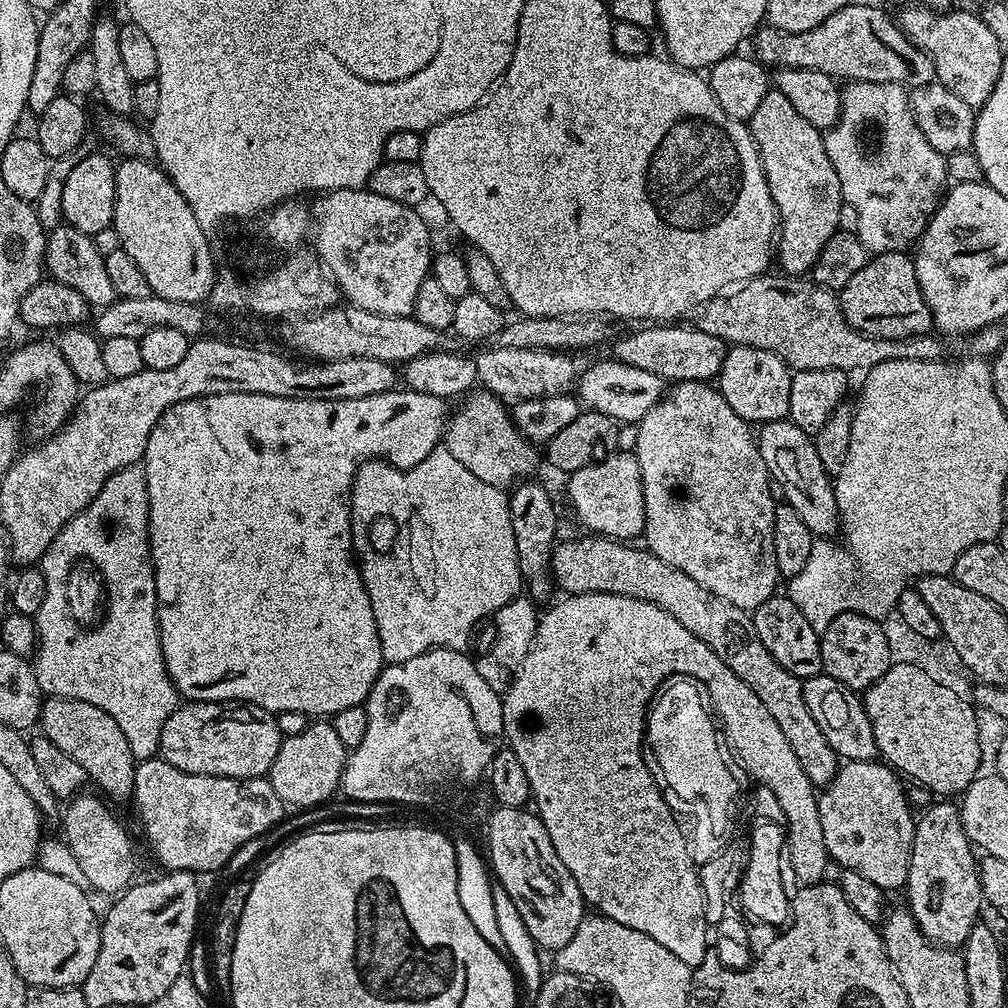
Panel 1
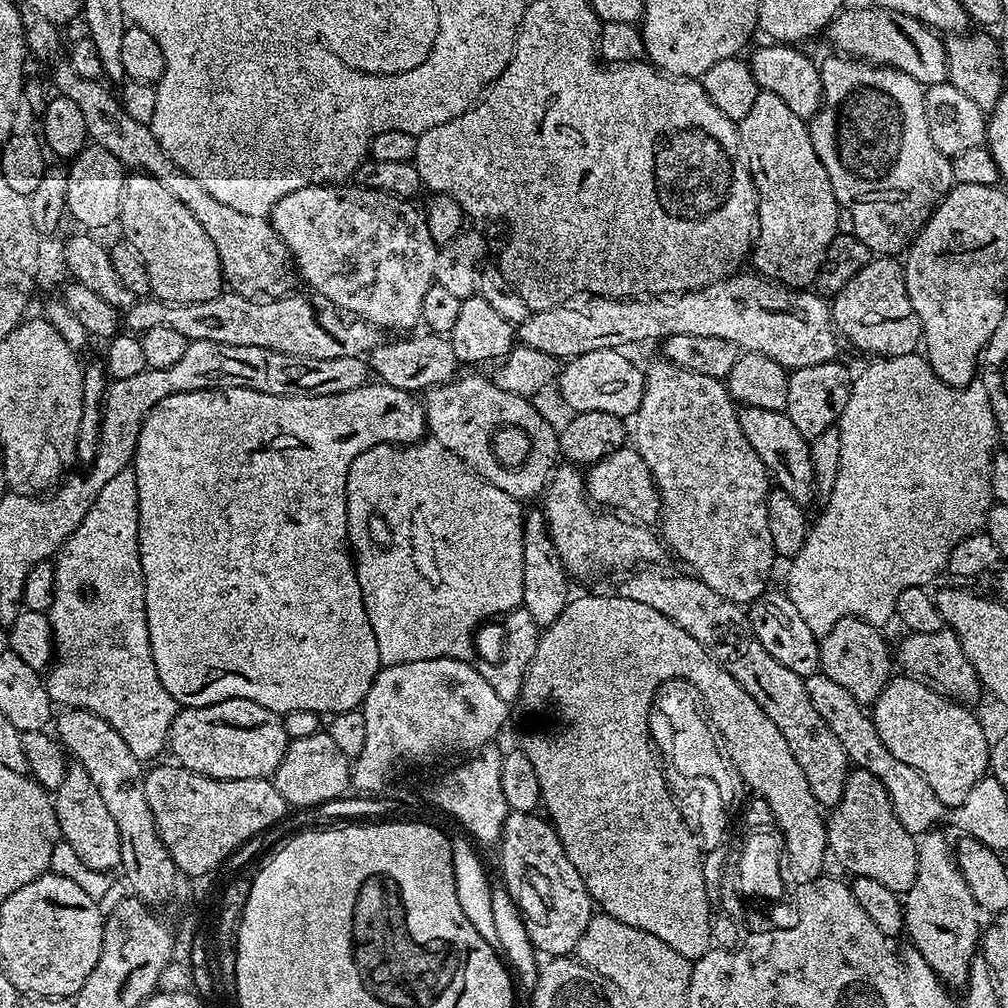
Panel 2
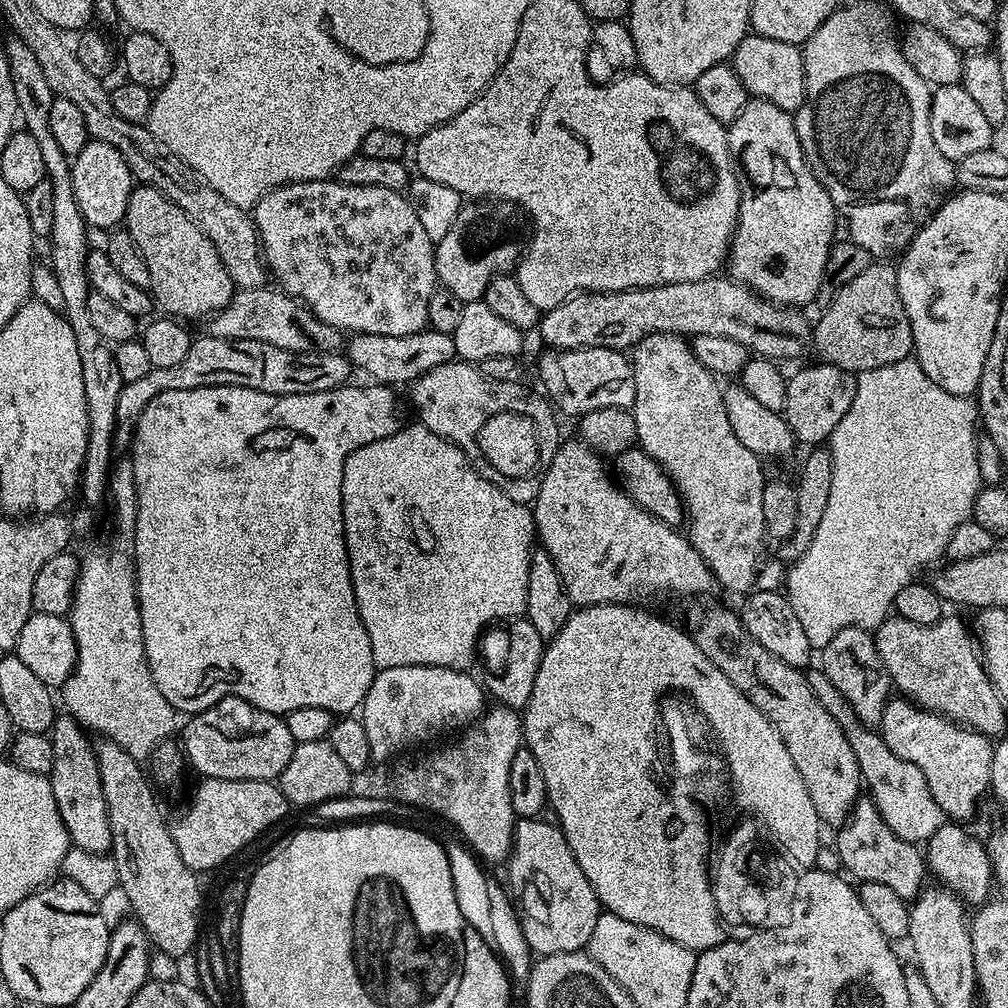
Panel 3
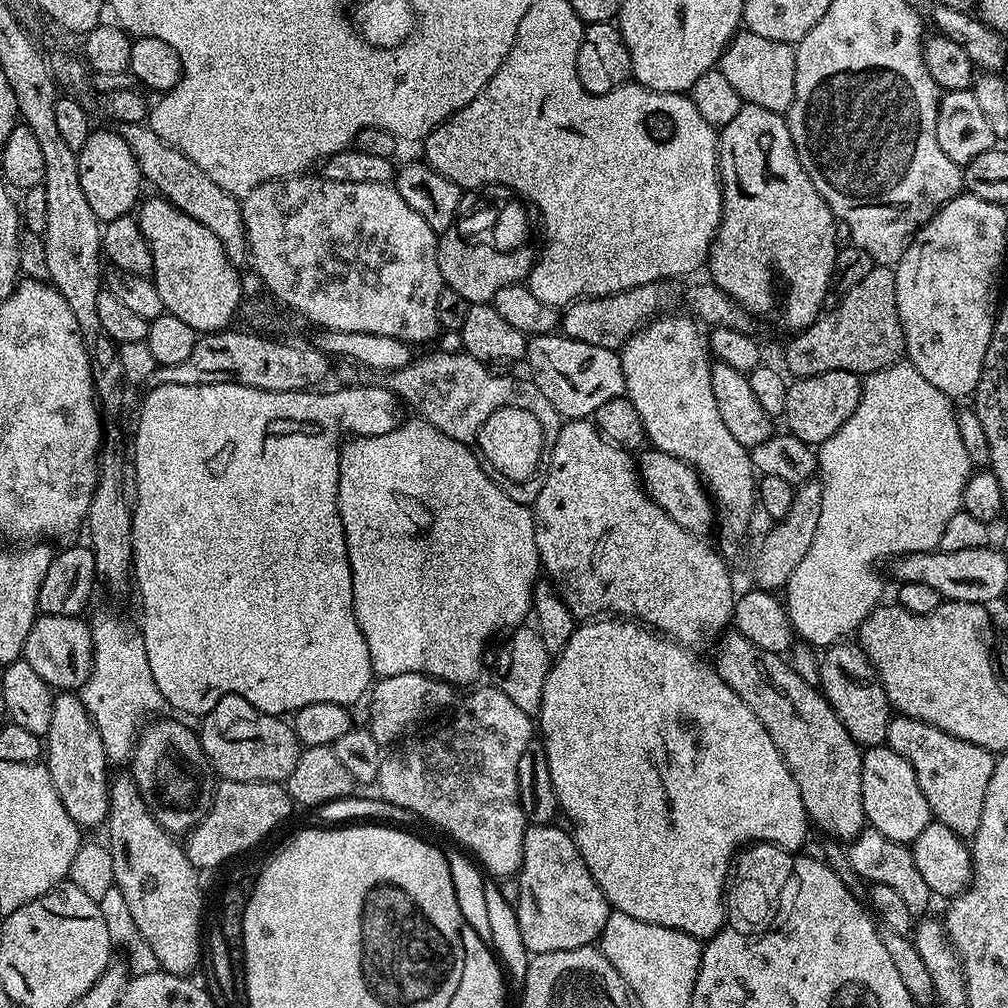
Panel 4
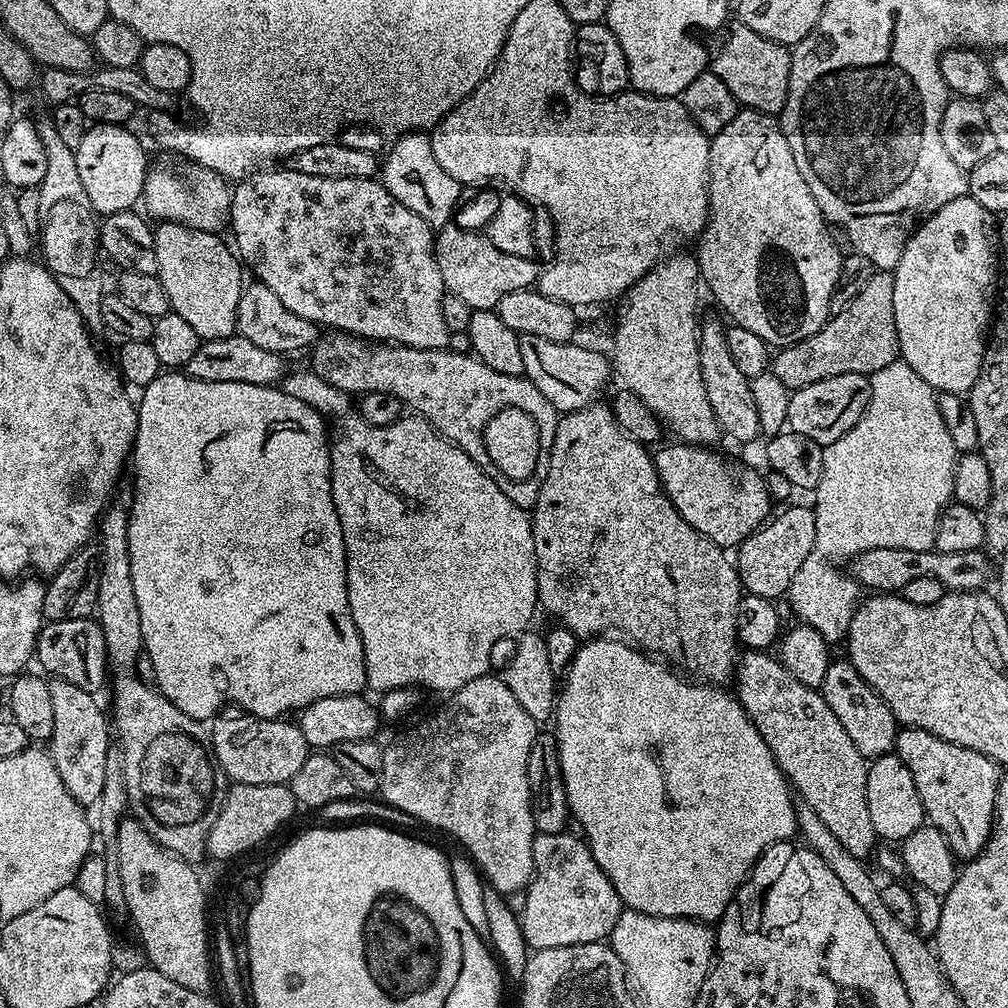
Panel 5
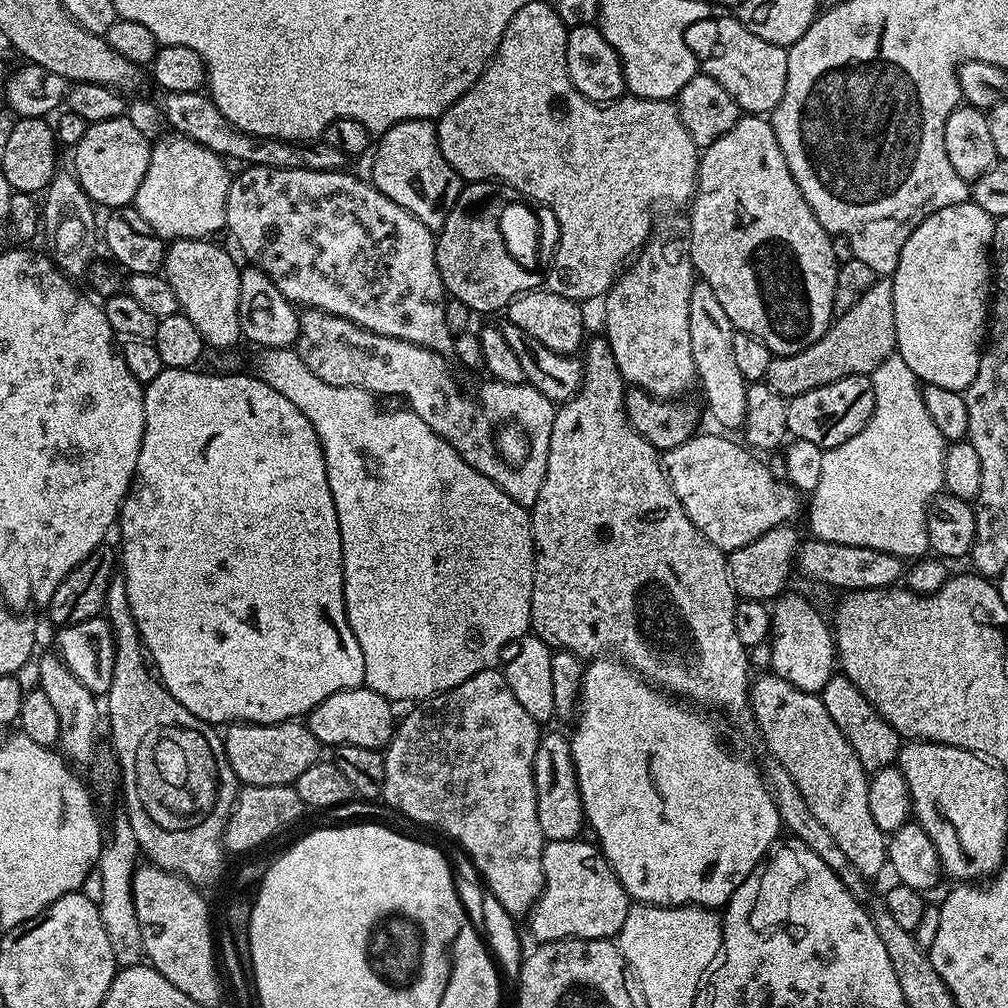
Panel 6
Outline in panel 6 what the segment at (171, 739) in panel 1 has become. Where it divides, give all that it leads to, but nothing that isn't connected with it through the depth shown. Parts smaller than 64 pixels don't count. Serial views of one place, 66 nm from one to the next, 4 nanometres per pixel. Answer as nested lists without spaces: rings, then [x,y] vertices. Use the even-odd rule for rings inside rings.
[[[233,722],[227,725],[222,736],[228,765],[234,770],[241,785],[258,786],[295,785],[305,770],[310,770],[321,759],[322,746],[310,734],[307,723],[245,724]]]

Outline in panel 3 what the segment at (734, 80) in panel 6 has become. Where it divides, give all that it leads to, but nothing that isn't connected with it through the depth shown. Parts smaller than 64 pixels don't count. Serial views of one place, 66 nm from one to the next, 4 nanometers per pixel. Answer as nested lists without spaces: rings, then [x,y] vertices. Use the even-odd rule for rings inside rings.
[[[749,34],[742,42],[738,42],[730,63],[742,80],[742,86],[746,86],[749,97],[774,102],[778,110],[793,114],[802,106],[806,94],[806,74],[804,54],[797,45]]]

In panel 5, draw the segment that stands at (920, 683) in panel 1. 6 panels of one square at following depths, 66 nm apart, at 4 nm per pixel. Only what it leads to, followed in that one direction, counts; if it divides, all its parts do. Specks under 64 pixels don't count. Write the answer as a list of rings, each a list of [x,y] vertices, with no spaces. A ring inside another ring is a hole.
[[[907,726],[897,731],[894,752],[913,775],[927,823],[942,833],[950,850],[961,861],[973,860],[983,850],[990,835],[990,825],[996,814],[1001,765],[966,746],[951,744],[931,736],[926,730]]]

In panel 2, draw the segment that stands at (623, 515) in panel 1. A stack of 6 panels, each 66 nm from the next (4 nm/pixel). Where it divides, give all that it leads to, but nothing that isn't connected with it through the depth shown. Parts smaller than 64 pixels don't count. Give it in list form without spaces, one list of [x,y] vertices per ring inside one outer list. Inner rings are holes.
[[[635,447],[614,450],[614,454],[591,465],[586,472],[586,491],[593,505],[604,510],[615,510],[645,526],[655,525],[661,519],[660,492],[650,474],[650,466],[646,466],[642,454]]]

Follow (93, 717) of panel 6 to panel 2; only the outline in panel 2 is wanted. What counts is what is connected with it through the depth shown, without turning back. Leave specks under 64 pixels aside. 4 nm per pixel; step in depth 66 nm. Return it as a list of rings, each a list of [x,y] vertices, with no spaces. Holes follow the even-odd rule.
[[[72,762],[67,765],[62,782],[54,790],[54,807],[63,843],[69,844],[90,870],[111,873],[112,868],[120,868],[122,846],[118,822],[114,822],[106,801],[102,794],[98,794],[94,778],[90,778],[80,764]]]

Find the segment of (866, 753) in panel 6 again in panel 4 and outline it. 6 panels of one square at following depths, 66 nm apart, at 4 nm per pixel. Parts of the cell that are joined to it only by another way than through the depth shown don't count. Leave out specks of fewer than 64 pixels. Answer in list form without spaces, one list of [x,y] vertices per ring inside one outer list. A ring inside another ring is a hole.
[[[859,643],[831,644],[830,647],[823,649],[819,662],[818,687],[828,699],[828,704],[834,710],[834,714],[838,714],[842,726],[846,726],[850,738],[864,750],[883,745],[888,739],[894,709],[882,682],[876,676],[866,654],[860,649]]]

